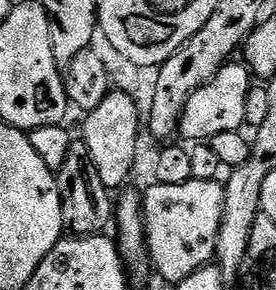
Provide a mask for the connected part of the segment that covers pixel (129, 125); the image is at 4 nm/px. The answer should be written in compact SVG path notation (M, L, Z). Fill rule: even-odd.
M113 91L82 120L81 141L93 159L93 167L97 167L97 175L101 175L101 183L105 183L109 190L122 190L122 185L130 179L131 172L135 169L135 156L139 153L139 109L135 106L134 99L127 93Z

